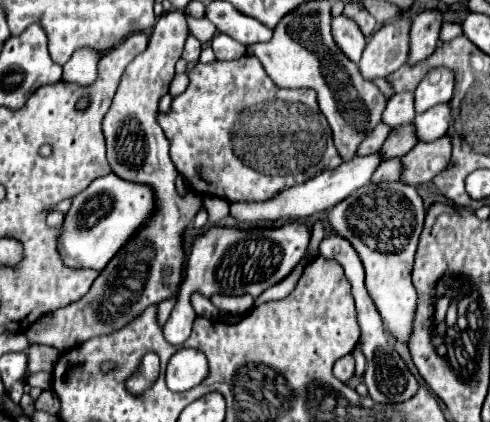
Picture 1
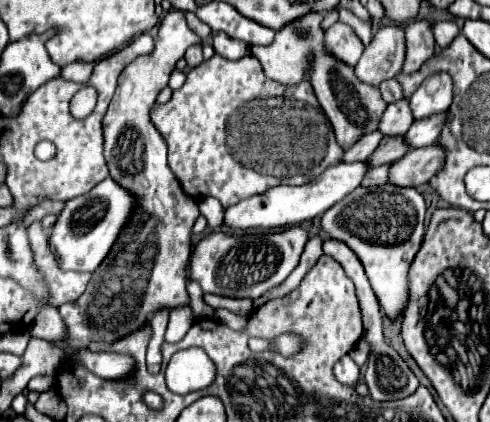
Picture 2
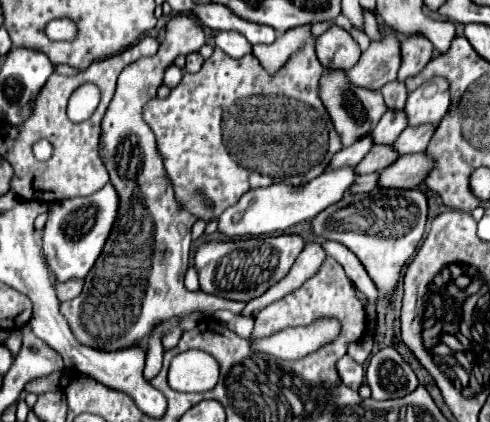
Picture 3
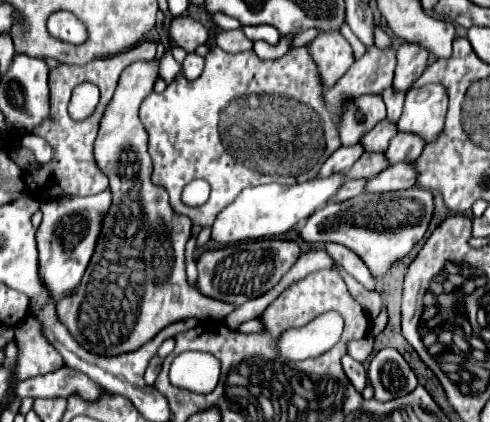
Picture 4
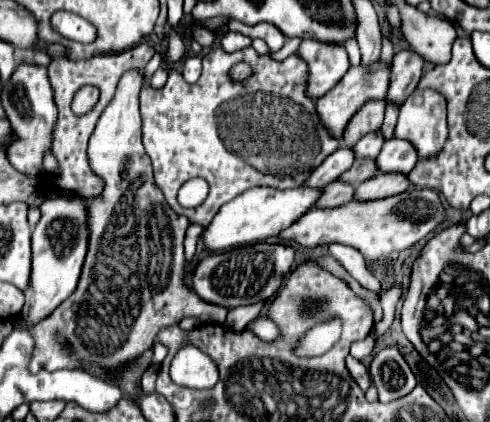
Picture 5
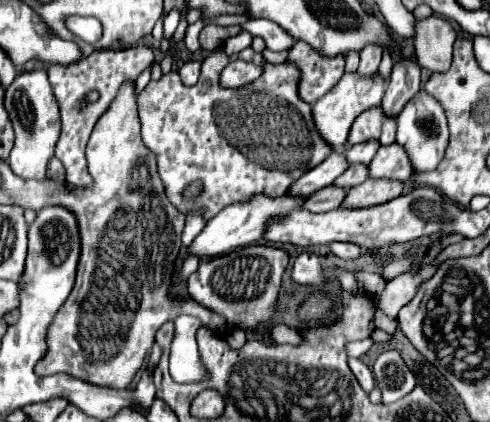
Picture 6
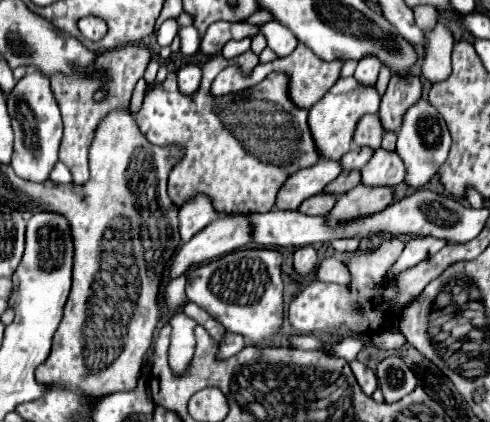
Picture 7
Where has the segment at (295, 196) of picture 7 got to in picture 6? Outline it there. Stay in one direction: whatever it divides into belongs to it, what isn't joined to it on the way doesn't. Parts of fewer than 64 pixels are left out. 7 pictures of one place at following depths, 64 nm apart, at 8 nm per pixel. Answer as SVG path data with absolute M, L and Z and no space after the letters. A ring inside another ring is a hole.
M332 152L322 164L318 164L316 168L312 168L310 172L306 172L300 180L296 180L288 194L292 196L310 196L316 190L330 186L346 168L348 168L348 160L344 160L342 152Z

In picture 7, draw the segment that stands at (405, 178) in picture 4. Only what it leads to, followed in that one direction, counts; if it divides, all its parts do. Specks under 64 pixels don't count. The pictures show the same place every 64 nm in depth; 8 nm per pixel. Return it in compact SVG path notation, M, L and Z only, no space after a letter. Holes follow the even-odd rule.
M358 184L332 208L328 214L332 220L352 220L358 216L366 216L372 212L380 212L394 200L394 188L364 188L364 184Z

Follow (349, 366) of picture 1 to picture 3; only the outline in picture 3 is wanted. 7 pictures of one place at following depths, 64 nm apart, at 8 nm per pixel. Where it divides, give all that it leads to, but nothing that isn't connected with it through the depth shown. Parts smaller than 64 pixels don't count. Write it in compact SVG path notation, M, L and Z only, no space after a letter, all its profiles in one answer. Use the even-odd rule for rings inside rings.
M348 354L338 360L336 368L338 368L338 374L344 380L344 384L348 384L352 390L358 390L360 384L364 382L364 368L360 364L356 364Z

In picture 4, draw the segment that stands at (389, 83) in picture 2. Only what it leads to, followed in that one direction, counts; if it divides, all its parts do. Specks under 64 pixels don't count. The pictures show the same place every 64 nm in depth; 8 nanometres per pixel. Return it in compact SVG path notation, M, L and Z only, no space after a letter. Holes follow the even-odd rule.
M388 86L384 92L382 92L382 98L386 102L386 108L388 108L388 120L390 122L396 122L402 114L402 106L404 106L404 96L406 92L396 92L396 88Z

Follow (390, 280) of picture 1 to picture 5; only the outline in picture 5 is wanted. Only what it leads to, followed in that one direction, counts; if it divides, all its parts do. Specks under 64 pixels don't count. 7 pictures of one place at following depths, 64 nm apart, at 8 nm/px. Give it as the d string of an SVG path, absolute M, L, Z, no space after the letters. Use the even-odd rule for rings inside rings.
M412 188L402 194L380 200L350 200L336 208L312 208L290 228L280 232L282 238L296 240L302 246L314 248L322 244L346 244L356 248L366 262L386 260L398 250L412 248L424 238L436 224L444 220L444 206L440 196L430 188Z

